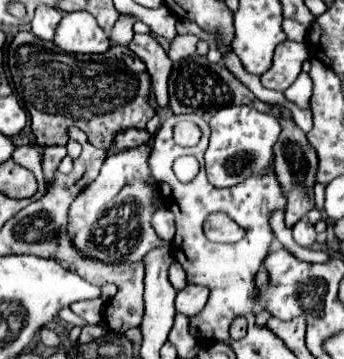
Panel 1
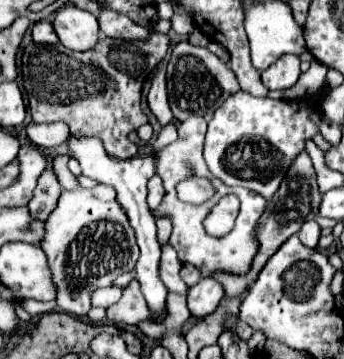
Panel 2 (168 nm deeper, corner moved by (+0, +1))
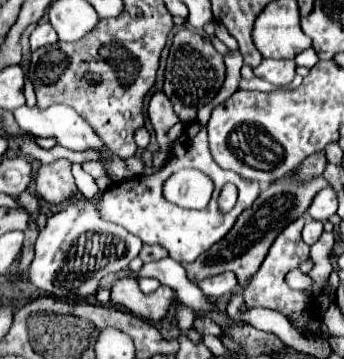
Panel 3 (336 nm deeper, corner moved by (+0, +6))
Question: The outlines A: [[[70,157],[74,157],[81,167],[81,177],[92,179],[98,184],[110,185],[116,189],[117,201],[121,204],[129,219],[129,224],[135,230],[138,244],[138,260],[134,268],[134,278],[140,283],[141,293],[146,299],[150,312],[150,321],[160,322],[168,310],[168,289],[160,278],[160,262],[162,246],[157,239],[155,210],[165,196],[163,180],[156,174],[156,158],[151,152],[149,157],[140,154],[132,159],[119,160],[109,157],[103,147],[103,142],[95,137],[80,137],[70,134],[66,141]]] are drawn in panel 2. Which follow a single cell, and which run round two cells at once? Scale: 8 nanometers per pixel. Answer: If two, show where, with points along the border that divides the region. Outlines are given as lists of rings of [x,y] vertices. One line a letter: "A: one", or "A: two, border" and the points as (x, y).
A: two, border (155, 172), (146, 185), (148, 191), (146, 204), (153, 212)

